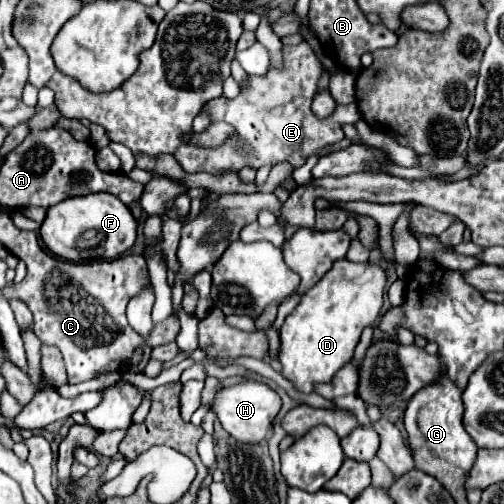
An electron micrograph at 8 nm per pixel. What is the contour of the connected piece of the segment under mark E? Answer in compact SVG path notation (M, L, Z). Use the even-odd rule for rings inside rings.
M302 41L300 45L284 45L284 71L270 69L264 77L250 77L248 85L240 91L238 97L226 99L218 97L206 103L202 110L210 114L211 123L226 121L236 127L236 135L226 140L226 145L216 149L181 145L174 153L175 159L187 173L206 172L220 175L220 171L240 171L246 165L268 165L278 161L288 161L294 167L300 167L316 149L342 141L342 125L356 123L360 112L356 105L336 107L334 113L326 119L318 119L312 113L312 99L318 93L318 81L324 75L324 65L312 51L312 47ZM218 103L224 103L224 117L216 117L214 111L220 109Z

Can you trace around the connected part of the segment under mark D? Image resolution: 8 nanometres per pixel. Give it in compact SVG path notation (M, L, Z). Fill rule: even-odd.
M340 259L318 285L304 293L300 305L280 327L282 377L288 379L296 391L312 393L316 383L330 383L334 375L352 361L362 329L376 321L380 313L384 285L386 275L380 265Z

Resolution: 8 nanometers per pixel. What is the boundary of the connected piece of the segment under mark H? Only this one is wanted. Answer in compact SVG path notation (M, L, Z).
M242 379L236 385L224 387L218 391L212 403L212 411L216 413L222 427L236 439L246 443L260 443L266 437L268 427L280 411L280 397L266 385L254 379Z

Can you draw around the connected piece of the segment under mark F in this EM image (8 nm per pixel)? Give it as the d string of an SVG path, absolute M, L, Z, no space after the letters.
M90 193L86 197L70 197L70 201L60 201L58 205L52 205L46 209L46 219L40 227L42 241L46 247L66 261L92 261L92 259L114 259L120 257L124 251L128 251L136 241L136 229L138 223L132 217L130 209L122 205L116 197L110 197L110 193Z

